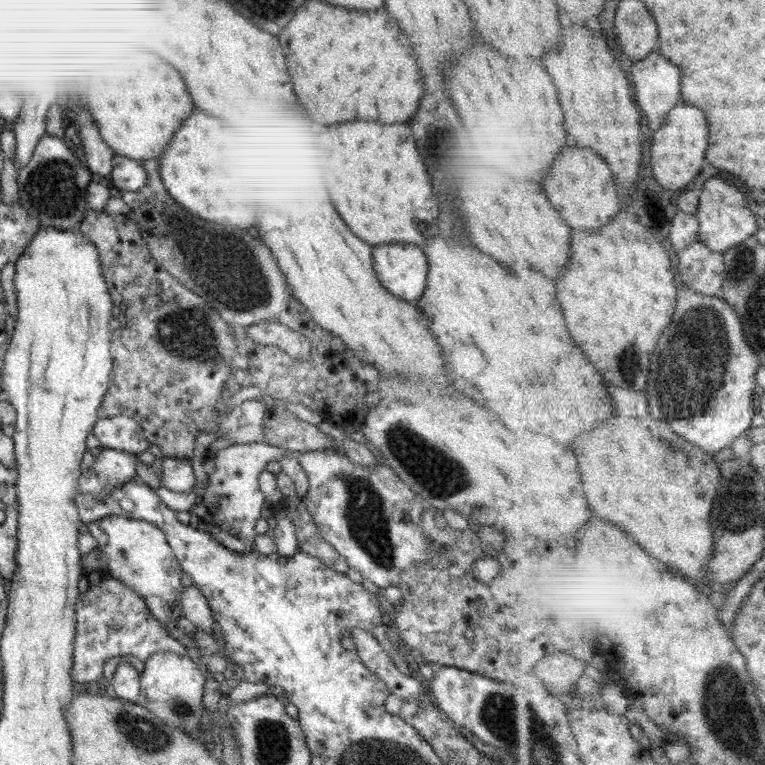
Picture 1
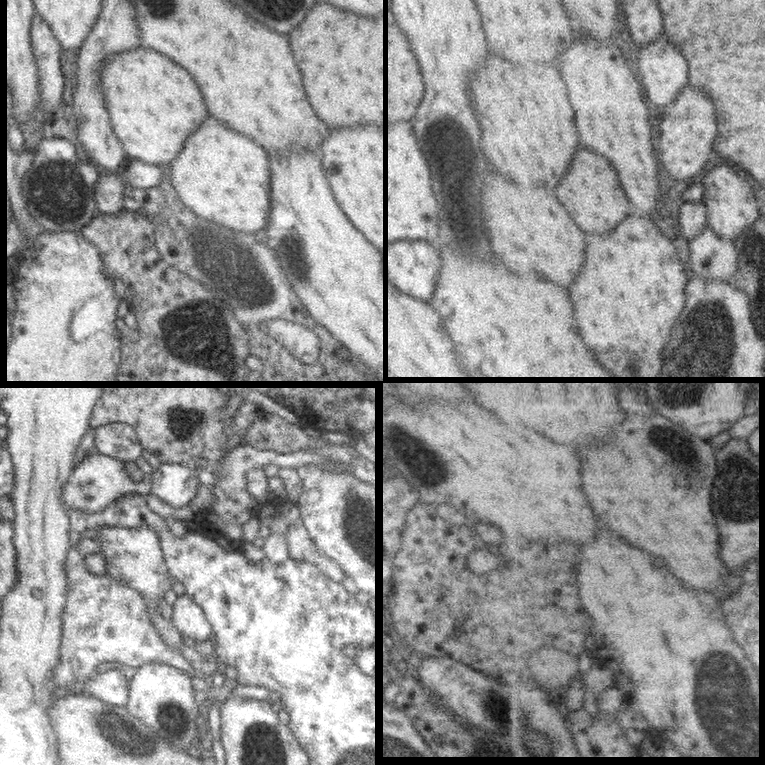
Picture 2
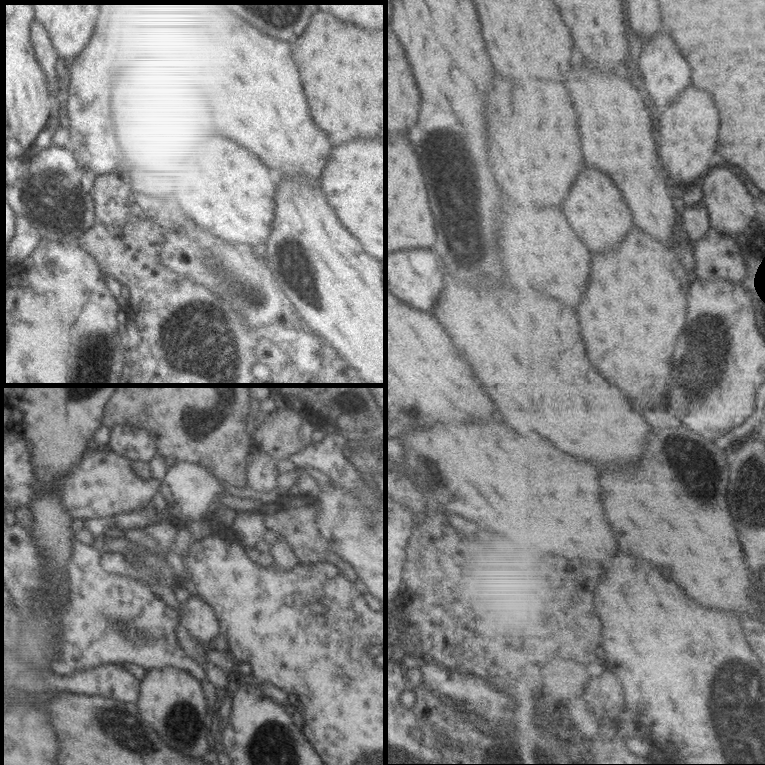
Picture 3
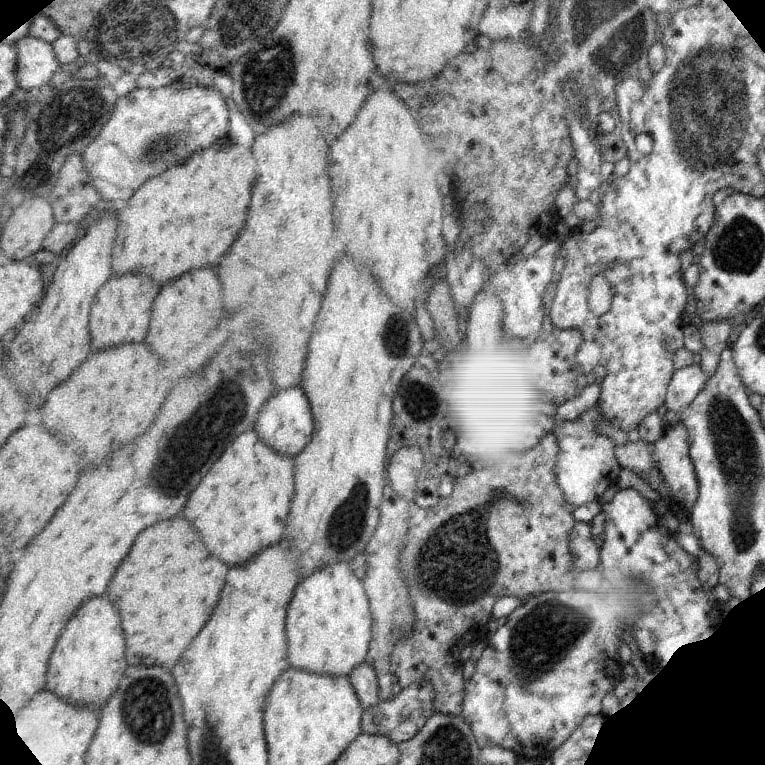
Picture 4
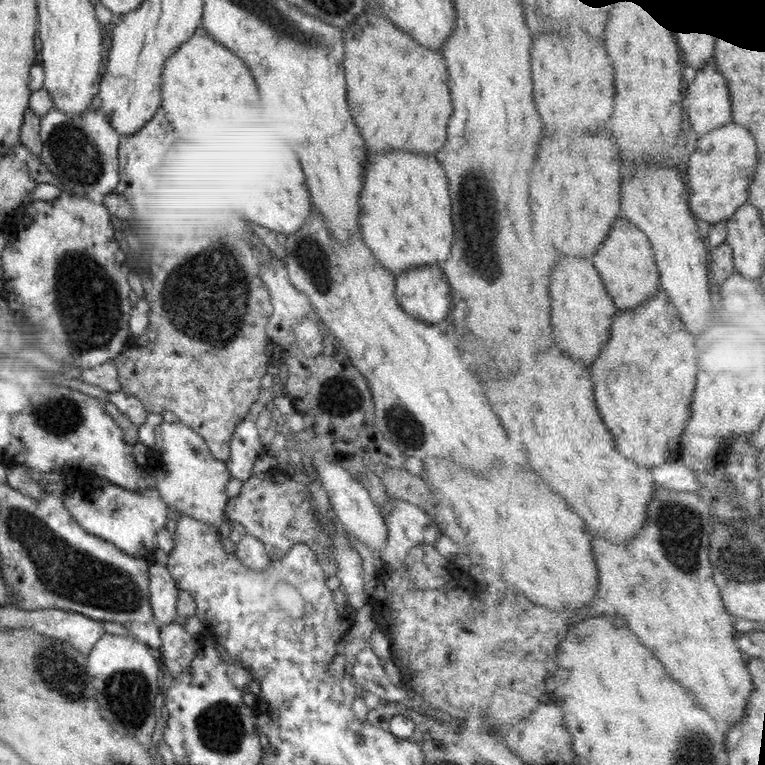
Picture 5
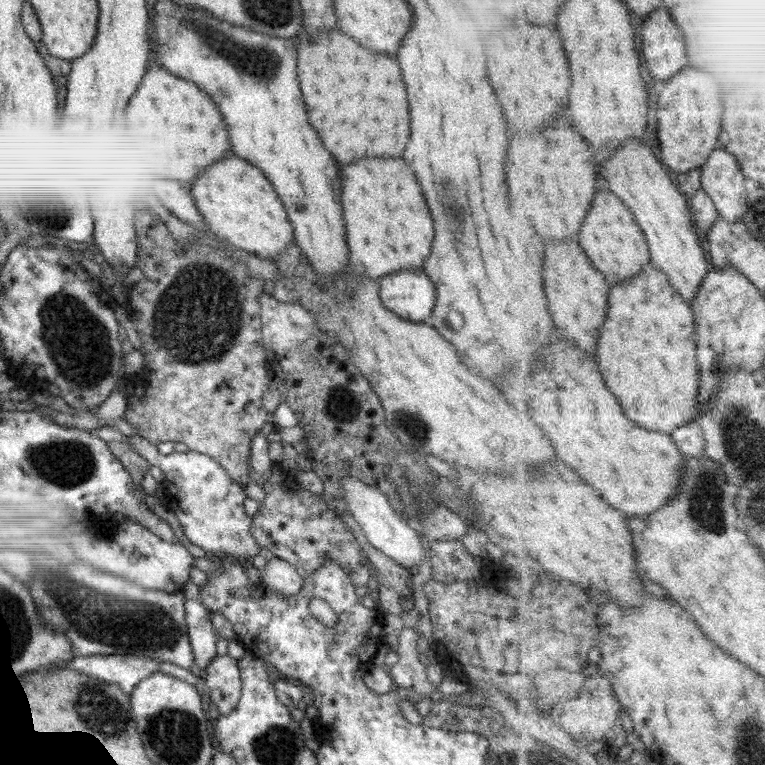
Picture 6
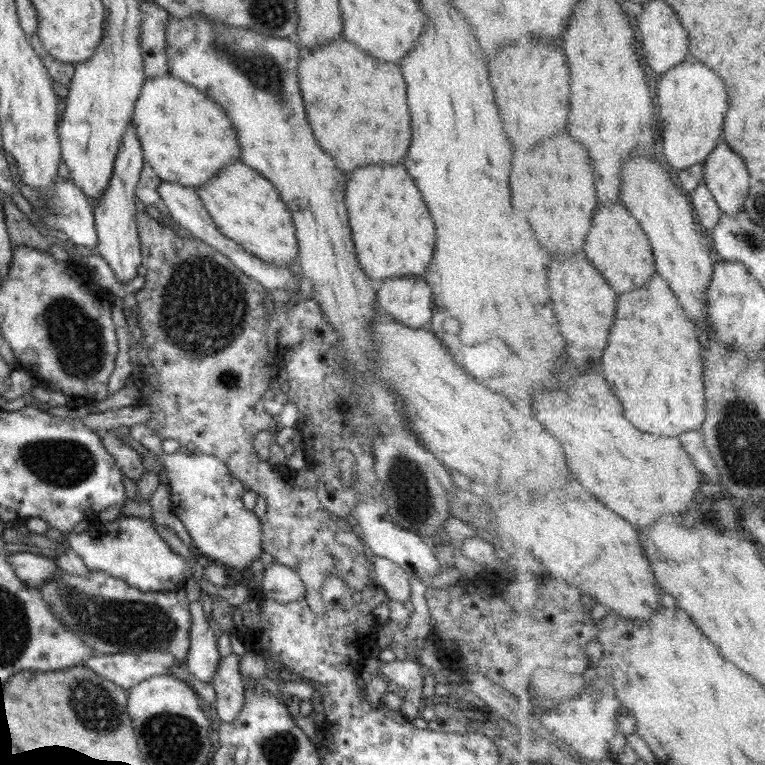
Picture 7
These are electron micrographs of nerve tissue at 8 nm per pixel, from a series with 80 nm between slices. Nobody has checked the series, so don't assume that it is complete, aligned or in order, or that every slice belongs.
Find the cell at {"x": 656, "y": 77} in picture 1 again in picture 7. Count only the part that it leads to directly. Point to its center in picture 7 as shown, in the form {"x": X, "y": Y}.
{"x": 665, "y": 42}

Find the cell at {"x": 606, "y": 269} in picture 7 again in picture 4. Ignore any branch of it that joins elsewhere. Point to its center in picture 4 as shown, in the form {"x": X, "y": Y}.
{"x": 121, "y": 305}

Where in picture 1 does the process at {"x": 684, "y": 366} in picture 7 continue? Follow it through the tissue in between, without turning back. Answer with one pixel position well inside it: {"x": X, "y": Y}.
{"x": 619, "y": 295}

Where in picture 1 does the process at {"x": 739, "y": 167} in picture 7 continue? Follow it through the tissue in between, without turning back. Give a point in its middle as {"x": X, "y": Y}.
{"x": 727, "y": 219}

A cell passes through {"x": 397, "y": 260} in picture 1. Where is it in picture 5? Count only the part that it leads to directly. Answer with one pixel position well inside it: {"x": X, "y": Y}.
{"x": 423, "y": 292}

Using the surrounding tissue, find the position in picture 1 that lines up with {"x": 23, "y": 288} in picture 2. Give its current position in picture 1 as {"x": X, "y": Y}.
{"x": 16, "y": 290}

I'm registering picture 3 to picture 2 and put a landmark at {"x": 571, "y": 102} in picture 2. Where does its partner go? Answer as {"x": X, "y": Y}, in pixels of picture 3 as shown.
{"x": 571, "y": 108}

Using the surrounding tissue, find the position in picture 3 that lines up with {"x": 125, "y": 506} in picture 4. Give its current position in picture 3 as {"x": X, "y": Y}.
{"x": 448, "y": 103}

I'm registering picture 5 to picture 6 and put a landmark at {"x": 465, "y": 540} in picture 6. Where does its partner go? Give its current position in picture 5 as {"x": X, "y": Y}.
{"x": 441, "y": 551}

